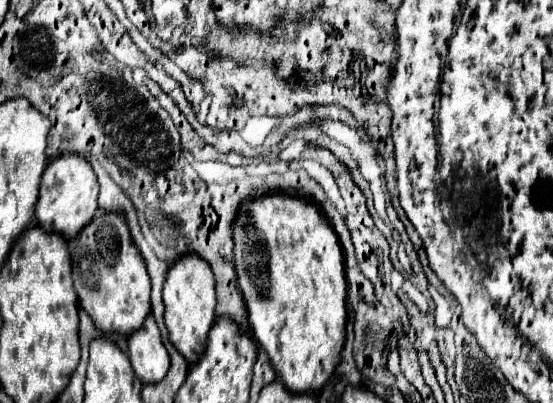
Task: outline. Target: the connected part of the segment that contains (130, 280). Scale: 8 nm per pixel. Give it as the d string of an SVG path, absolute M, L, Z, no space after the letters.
M120 212L92 220L72 244L72 276L80 306L102 332L132 334L150 314L150 278Z

